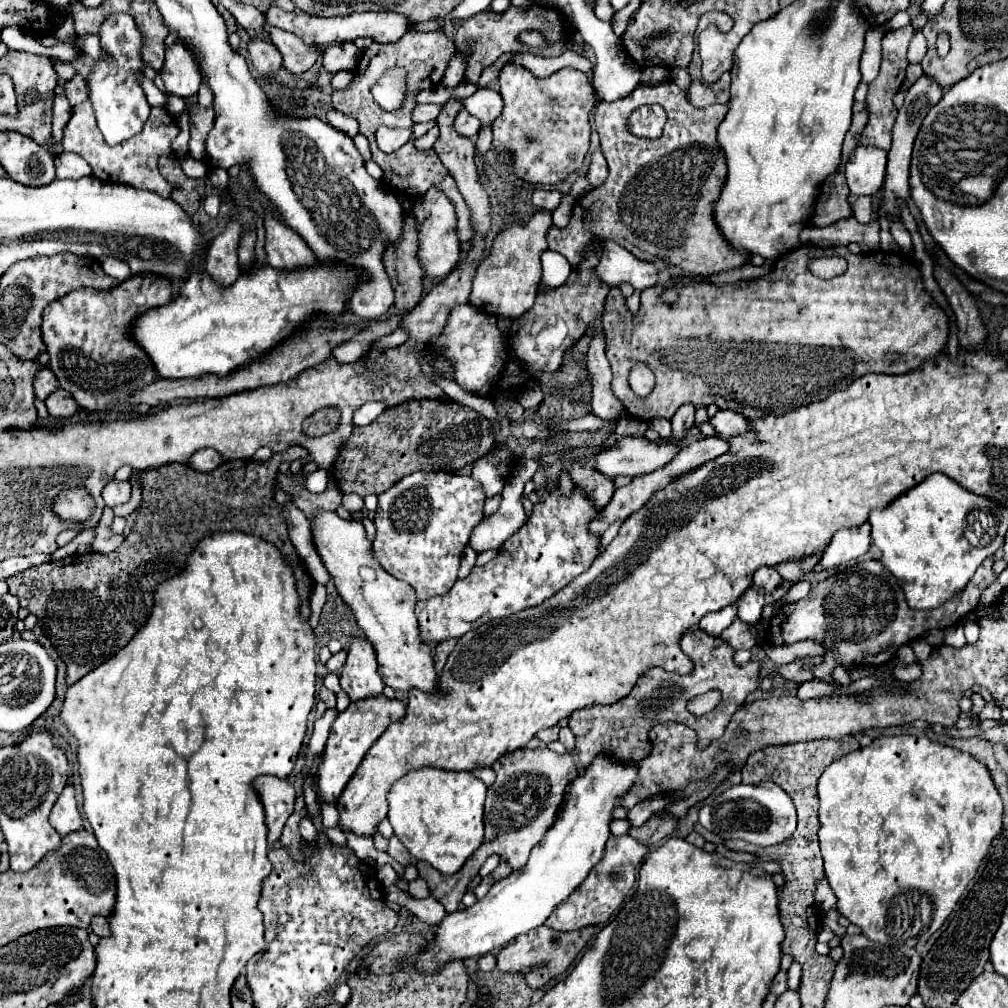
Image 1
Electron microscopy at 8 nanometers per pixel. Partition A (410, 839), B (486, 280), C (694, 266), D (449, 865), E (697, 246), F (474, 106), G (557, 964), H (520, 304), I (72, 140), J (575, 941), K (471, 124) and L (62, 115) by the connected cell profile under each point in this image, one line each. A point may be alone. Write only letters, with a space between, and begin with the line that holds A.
A D
B H
C E
F
G J
I
K
L

